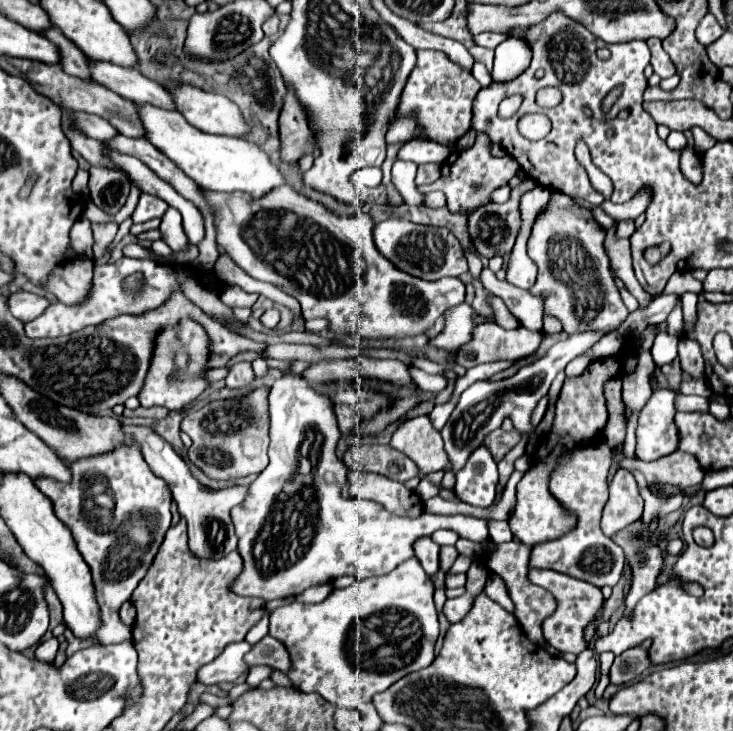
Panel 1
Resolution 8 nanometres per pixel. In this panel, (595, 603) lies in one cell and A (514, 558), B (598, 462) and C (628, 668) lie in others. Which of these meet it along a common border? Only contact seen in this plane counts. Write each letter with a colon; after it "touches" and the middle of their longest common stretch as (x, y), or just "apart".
A: touches (555, 599)
B: touches (566, 575)
C: apart

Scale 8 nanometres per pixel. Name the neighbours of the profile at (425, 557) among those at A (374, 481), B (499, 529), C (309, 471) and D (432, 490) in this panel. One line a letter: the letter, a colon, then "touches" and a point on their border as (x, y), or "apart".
A: apart
B: apart
C: touches (415, 540)
D: apart

